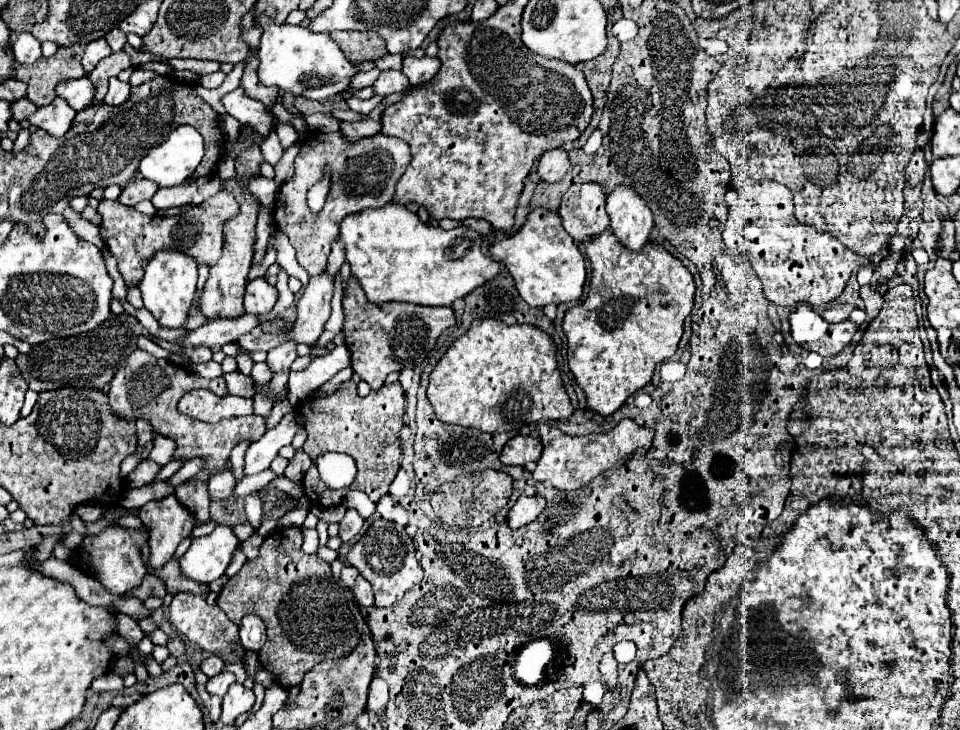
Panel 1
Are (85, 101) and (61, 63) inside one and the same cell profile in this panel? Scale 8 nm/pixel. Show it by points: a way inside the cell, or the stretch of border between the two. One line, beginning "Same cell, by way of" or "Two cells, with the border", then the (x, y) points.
Two cells, with the border (56, 96), (55, 87), (57, 86), (57, 83), (69, 79), (80, 79), (82, 76)

